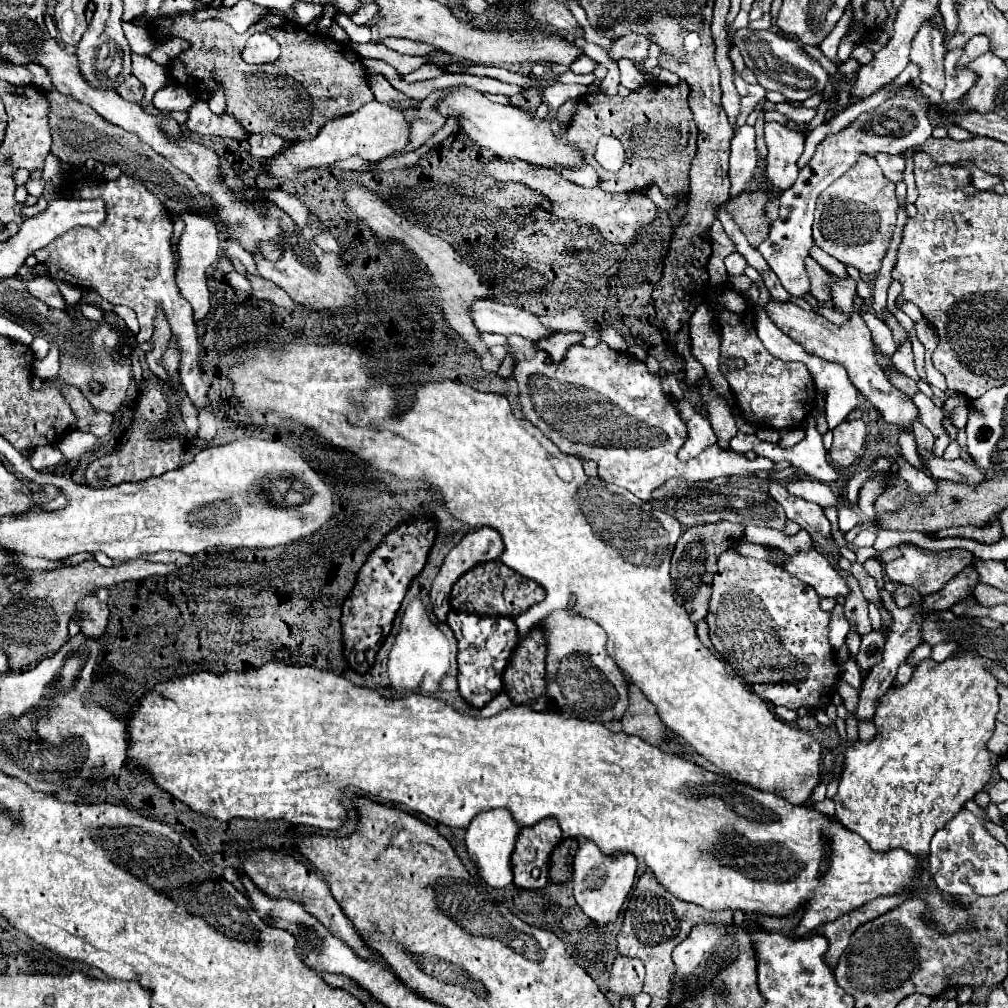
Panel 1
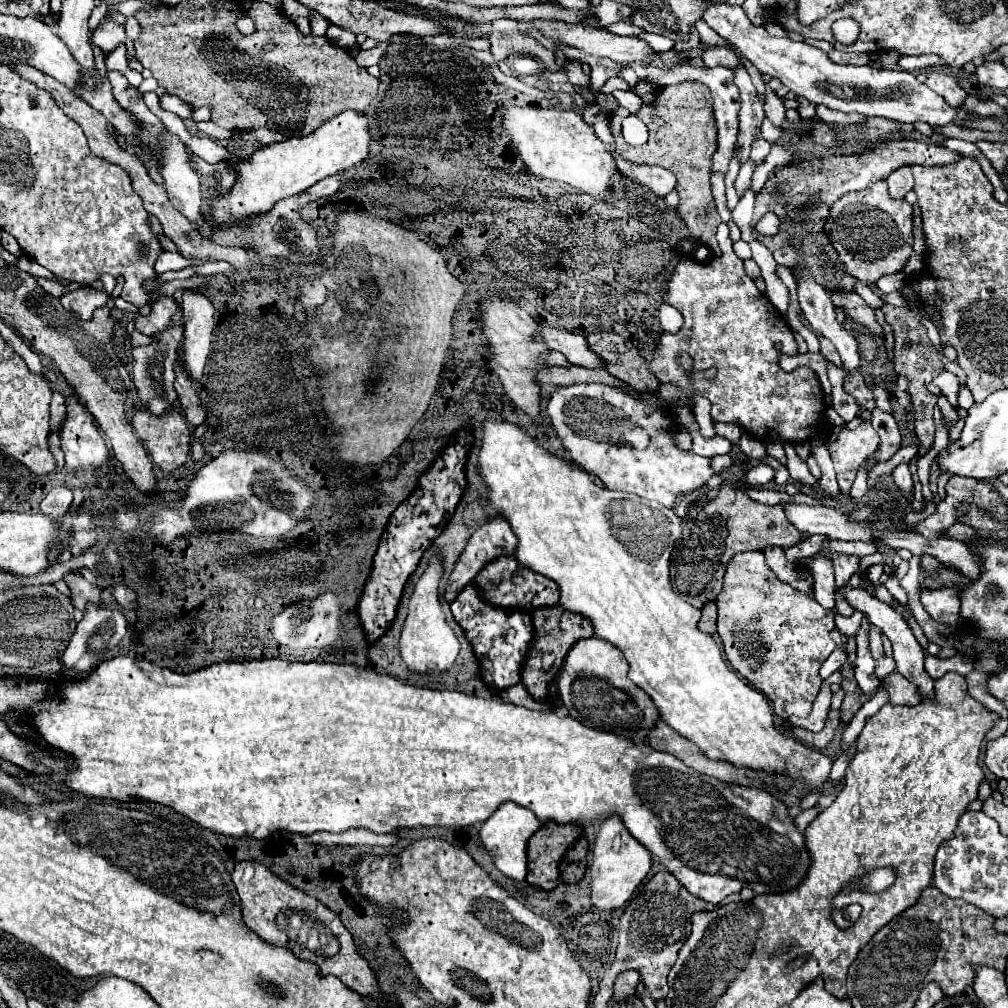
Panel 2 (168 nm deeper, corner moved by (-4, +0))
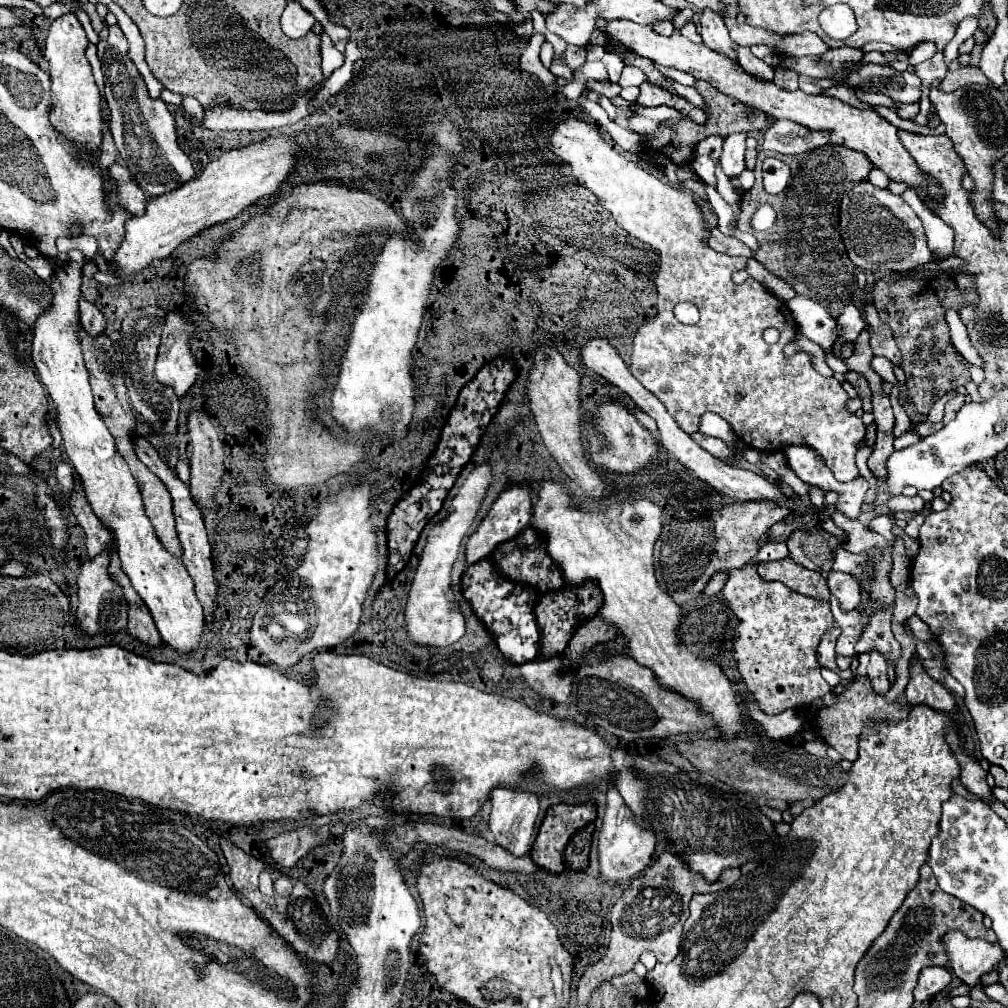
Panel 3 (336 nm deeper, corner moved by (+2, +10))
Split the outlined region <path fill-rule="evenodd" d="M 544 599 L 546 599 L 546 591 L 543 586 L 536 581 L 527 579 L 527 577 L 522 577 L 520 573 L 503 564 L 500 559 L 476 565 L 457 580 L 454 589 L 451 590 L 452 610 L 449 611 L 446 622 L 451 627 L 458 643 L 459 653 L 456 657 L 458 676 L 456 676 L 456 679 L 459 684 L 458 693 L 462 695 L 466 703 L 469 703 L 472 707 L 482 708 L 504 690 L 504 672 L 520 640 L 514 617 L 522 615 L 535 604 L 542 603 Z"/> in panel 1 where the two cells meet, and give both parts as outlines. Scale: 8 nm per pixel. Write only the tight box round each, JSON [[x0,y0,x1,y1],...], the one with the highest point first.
[[450,559,546,618],[447,610,520,708]]

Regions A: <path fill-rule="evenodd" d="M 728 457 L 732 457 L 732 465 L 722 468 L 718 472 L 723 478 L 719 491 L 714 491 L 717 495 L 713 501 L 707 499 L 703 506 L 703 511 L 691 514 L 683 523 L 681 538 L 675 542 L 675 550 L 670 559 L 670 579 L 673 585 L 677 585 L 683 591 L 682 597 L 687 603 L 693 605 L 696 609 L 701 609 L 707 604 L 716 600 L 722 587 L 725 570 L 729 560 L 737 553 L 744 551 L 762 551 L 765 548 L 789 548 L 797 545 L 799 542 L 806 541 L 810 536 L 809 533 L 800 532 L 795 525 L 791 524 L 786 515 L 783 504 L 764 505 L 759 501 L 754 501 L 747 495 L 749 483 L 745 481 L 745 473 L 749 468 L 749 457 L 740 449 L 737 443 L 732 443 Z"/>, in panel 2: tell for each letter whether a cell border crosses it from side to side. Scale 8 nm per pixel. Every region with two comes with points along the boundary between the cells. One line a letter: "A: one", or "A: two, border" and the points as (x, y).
A: one

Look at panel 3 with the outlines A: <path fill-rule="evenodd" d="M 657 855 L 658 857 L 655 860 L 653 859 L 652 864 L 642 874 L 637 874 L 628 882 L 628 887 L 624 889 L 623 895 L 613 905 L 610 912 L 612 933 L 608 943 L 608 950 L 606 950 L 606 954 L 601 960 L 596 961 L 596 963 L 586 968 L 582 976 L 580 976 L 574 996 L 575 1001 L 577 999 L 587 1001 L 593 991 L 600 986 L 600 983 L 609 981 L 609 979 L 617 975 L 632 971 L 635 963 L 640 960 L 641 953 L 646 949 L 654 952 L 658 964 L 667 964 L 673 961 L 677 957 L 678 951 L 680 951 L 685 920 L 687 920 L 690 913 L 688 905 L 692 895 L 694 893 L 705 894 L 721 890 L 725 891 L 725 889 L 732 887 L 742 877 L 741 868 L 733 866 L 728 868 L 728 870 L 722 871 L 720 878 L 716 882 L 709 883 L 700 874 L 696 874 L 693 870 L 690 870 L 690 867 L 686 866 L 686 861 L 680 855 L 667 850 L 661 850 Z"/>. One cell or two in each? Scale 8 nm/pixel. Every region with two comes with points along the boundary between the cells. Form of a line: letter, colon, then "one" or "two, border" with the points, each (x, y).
A: one

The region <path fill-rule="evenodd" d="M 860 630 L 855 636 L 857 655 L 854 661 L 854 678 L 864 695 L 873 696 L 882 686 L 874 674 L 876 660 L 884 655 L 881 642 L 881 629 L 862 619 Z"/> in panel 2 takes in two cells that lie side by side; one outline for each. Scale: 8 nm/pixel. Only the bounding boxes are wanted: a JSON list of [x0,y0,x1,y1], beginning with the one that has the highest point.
[[854,619,882,696],[868,624,884,660]]

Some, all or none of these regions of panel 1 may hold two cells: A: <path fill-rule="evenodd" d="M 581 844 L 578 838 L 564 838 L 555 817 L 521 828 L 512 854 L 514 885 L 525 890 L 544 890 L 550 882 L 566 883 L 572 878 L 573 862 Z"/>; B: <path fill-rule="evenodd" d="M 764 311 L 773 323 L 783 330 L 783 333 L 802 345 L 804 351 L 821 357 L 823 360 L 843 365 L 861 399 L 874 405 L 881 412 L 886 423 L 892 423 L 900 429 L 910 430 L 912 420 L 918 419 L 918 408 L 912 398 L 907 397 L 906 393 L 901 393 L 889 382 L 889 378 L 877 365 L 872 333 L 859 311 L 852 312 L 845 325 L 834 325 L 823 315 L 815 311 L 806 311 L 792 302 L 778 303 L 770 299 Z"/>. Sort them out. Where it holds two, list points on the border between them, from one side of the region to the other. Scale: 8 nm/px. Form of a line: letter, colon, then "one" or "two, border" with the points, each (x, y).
A: two, border (564, 838), (549, 855), (548, 878), (550, 881)
B: one

